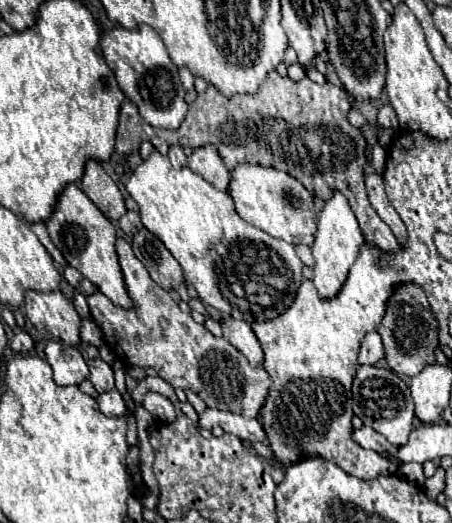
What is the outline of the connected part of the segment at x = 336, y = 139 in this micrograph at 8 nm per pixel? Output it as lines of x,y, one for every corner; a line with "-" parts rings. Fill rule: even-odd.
274,70
254,96
226,98
214,86
208,86
208,90
198,94
190,104
178,134
192,148
204,144
216,146
228,170
234,170
238,164
260,164
288,172
300,180
312,196
322,200
330,200
336,190
342,192
358,218
366,244
382,252
398,252
400,244
392,230
368,202
364,186
366,140
362,132
348,122
350,108
352,102
344,88
330,82
320,86
308,76
300,82
292,82
290,78
280,78

